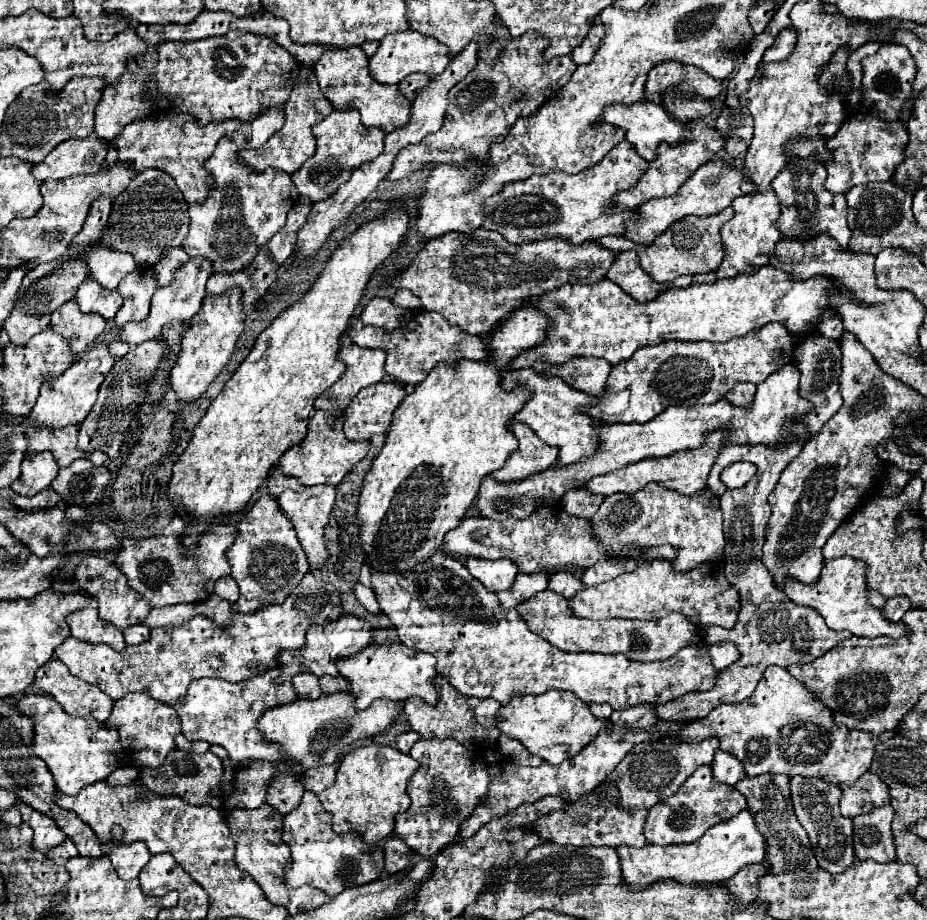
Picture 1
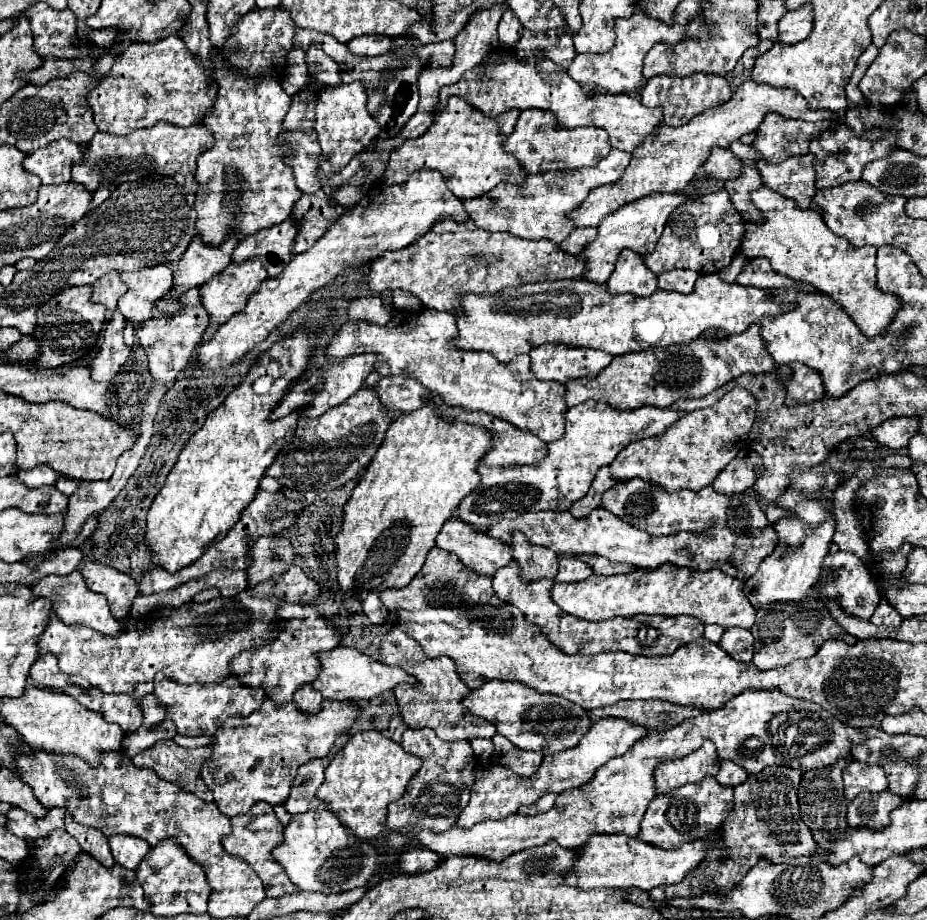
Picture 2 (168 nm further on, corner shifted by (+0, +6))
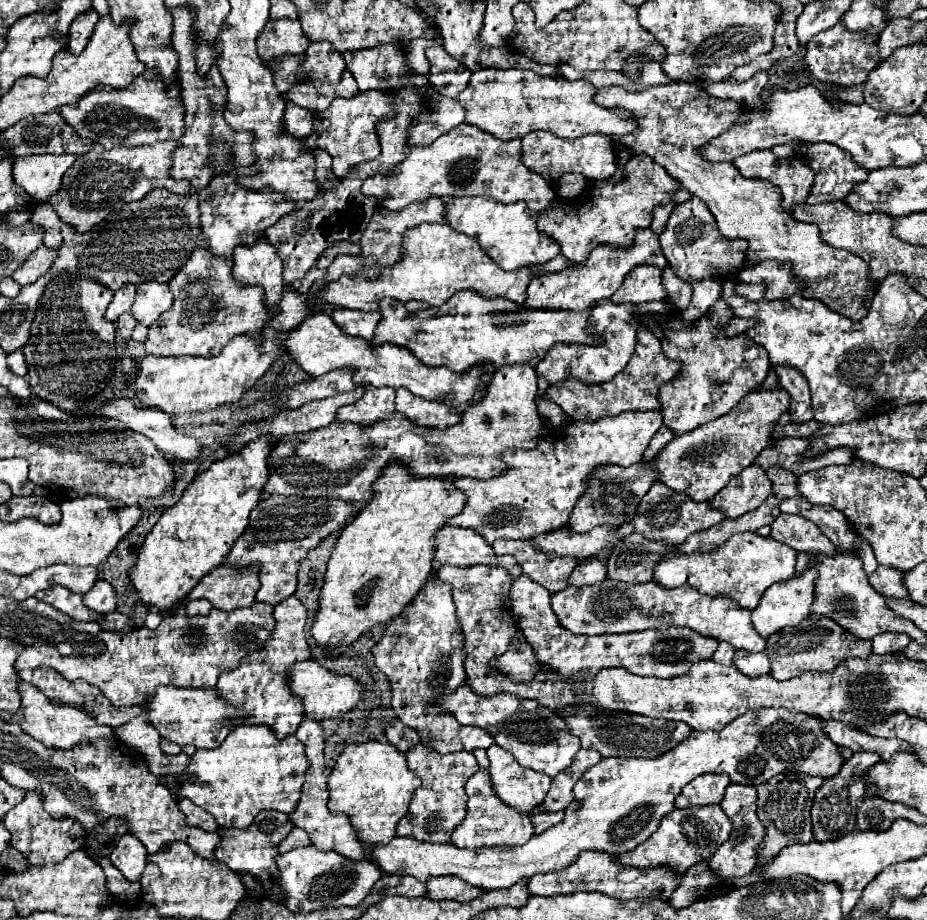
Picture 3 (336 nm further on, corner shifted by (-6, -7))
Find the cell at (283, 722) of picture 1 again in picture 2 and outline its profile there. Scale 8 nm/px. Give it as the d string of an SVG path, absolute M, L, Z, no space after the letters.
M266 699L252 715L230 717L222 723L210 745L212 755L200 769L200 777L214 793L220 813L228 817L246 813L258 801L280 805L290 793L298 767L314 757L326 757L334 739L348 731L356 717L358 707L352 703L324 701L318 715L304 715L294 703L276 707Z

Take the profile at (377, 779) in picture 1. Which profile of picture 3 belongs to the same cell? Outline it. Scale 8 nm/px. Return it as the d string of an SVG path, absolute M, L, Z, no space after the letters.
M376 740L366 744L350 744L340 754L328 778L328 810L334 814L348 814L360 842L370 846L388 844L396 834L398 820L408 812L412 794L420 784L420 776L408 768L406 756L392 744Z

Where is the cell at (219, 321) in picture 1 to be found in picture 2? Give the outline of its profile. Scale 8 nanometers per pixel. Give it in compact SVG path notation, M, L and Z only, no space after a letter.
M248 259L244 263L230 263L224 271L214 275L214 279L210 279L210 283L202 285L200 287L200 295L202 295L202 303L204 303L206 311L210 313L210 327L220 327L232 315L242 311L246 307L246 303L248 303L248 295L258 291L260 283L266 277L268 275L266 275L264 265L258 259Z

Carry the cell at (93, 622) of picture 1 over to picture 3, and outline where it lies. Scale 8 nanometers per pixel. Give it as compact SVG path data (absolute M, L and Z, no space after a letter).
M52 586L52 588L44 590L44 592L38 592L36 598L46 602L46 604L52 604L54 608L58 608L64 614L68 614L74 620L100 622L100 616L84 606L82 594L74 594L68 588L64 588L64 586Z

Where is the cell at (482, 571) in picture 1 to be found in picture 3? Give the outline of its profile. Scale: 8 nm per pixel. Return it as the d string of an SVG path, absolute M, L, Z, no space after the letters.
M446 526L438 532L436 538L436 556L434 562L444 566L474 566L474 564L484 564L500 566L504 568L512 577L517 578L522 570L514 557L497 556L490 544L484 544L476 532L470 528L460 528L460 526Z

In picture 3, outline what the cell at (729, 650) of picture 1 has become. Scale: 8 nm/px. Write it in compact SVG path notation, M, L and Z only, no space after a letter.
M736 650L732 662L740 672L744 672L746 676L752 676L752 678L770 672L770 662L768 662L768 656L764 652L752 654L746 650Z

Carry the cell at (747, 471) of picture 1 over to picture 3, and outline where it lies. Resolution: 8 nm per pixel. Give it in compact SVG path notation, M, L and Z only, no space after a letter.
M750 464L744 472L732 476L728 484L710 502L714 508L724 508L726 518L742 516L758 508L770 494L770 480L758 464Z

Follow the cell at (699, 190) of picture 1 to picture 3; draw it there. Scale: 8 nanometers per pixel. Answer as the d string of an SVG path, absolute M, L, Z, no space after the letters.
M638 228L636 230L636 238L632 242L632 246L628 248L616 248L612 244L600 244L596 246L596 250L590 252L590 256L586 258L584 264L576 264L570 266L562 272L556 274L544 274L538 278L530 280L528 286L528 300L524 302L524 306L536 306L536 308L564 308L564 310L574 310L574 312L582 312L584 308L590 308L592 304L610 298L624 282L624 276L640 264L650 264L656 268L664 268L666 260L664 254L660 250L658 244L658 236L656 232L652 232L652 228Z

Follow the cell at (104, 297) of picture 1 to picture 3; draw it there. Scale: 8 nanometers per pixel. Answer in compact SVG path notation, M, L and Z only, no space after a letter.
M124 284L120 290L114 292L114 298L106 310L106 318L108 320L118 320L118 316L122 312L128 312L132 308L132 302L134 302L134 286L132 284Z

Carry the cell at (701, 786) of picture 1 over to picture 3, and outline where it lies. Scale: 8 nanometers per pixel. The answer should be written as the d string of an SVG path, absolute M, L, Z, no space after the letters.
M720 804L710 806L692 806L678 810L674 808L668 816L662 818L660 828L650 836L648 842L640 844L640 848L620 854L620 862L636 864L636 868L656 868L656 866L670 866L672 870L684 874L692 864L710 858L728 838L732 832L732 820L724 814Z

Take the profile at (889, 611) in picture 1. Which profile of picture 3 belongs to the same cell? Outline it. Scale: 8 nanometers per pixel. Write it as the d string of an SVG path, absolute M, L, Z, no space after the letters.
M884 632L874 638L874 652L876 654L890 654L890 652L900 652L900 648L906 648L910 642L908 636L902 632Z

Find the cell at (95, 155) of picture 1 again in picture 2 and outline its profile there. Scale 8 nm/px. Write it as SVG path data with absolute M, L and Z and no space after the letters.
M58 139L50 147L40 147L24 157L22 167L36 175L42 185L66 183L70 181L72 163L80 163L84 147L70 143L68 139Z

